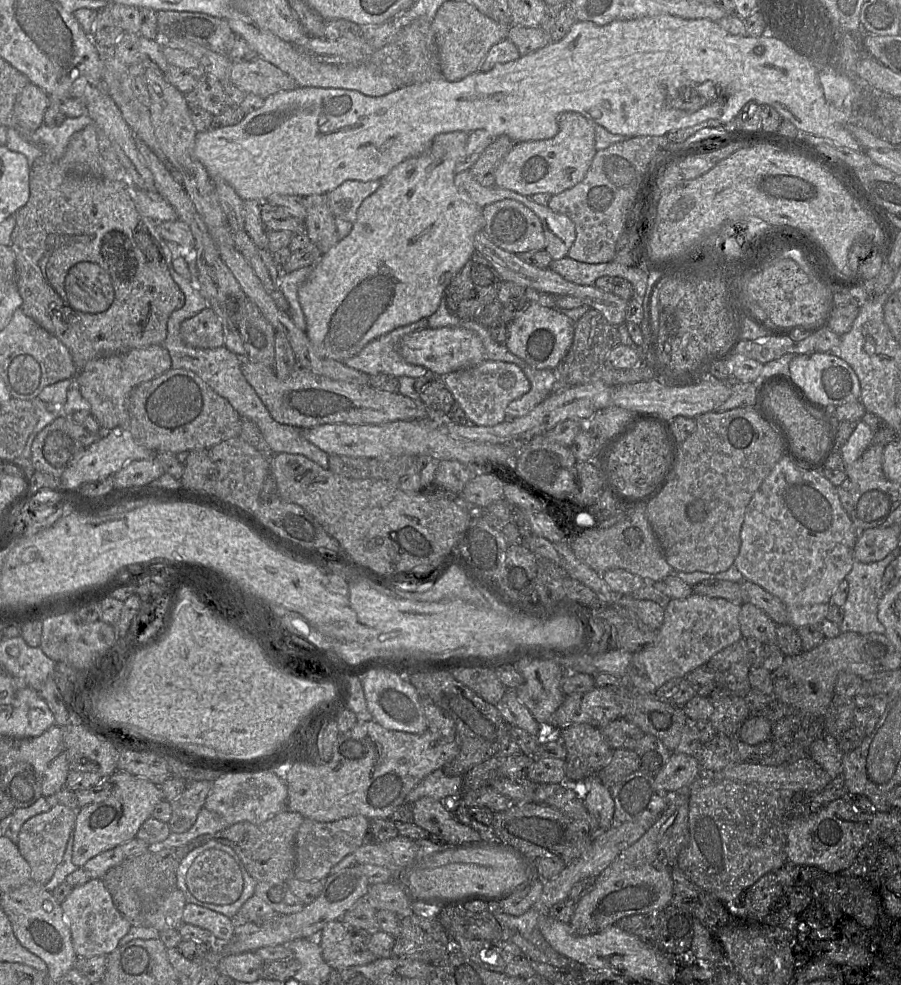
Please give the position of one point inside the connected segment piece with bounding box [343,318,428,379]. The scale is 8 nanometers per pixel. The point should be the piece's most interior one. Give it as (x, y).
(380, 356)

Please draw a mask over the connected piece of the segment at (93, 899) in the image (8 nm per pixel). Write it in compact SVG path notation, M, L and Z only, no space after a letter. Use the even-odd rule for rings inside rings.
M100 878L73 888L61 903L64 916L71 932L72 944L78 958L108 956L119 941L130 931L132 925L116 908L110 892Z

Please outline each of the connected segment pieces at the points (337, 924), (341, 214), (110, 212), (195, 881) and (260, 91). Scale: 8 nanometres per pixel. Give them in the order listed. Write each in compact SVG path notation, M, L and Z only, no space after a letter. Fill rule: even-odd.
M341 920L330 921L317 937L324 961L332 969L369 964L377 957L368 949L356 949L347 932L347 925Z
M348 180L326 194L327 204L335 218L342 218L354 224L362 202L382 184L381 180L362 182Z
M42 155L41 157L37 158L33 165L30 167L30 180L29 180L29 188L30 188L30 196L27 201L27 203L19 209L15 214L16 224L15 228L12 232L11 236L11 248L15 253L15 259L16 259L16 282L17 287L19 290L19 293L22 298L22 305L21 309L24 312L25 315L33 319L39 326L41 326L43 329L48 331L50 334L54 335L56 338L58 338L69 350L73 362L77 368L77 374L84 368L84 366L87 364L88 361L105 357L113 354L118 354L122 352L129 351L131 349L135 348L142 348L147 347L150 345L162 345L166 336L167 336L167 323L170 315L175 311L183 307L185 303L185 296L179 286L174 282L172 279L167 263L165 260L164 253L162 251L162 248L159 244L159 242L150 235L146 225L145 220L151 220L151 219L145 219L143 218L139 212L135 209L135 206L133 205L132 199L133 199L133 193L132 193L132 186L129 184L128 180L126 181L112 181L100 177L95 176L76 176L76 175L70 175L64 172L59 164L57 162L51 161L47 156Z
M210 848L196 857L186 874L186 884L199 901L228 905L241 896L244 881L239 865L228 853Z
M262 58L249 62L233 62L230 82L244 91L264 100L277 92L297 88L295 80Z

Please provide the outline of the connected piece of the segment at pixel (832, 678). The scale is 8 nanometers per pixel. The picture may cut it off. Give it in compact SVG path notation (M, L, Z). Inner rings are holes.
M841 632L837 637L825 638L810 651L798 655L785 656L782 665L771 673L773 682L772 696L803 712L824 717L832 698L838 675L848 672L867 679L875 670L861 656L862 635L855 632Z

